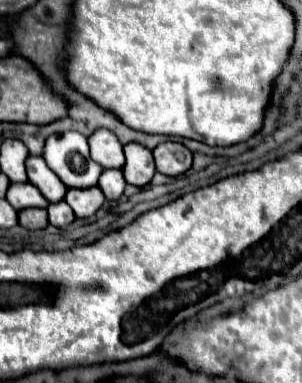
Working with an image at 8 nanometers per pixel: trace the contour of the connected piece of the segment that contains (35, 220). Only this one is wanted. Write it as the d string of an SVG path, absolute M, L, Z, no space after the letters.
M26 208L18 212L18 222L26 230L42 230L48 226L48 214L44 208Z

